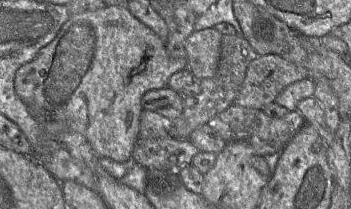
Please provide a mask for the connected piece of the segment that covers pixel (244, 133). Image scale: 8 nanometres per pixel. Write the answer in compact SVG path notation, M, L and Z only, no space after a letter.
M233 104L209 120L207 124L219 133L226 143L245 141L251 145L255 155L265 157L269 154L280 153L305 123L305 118L297 110L290 111L280 118L272 118L261 109Z

